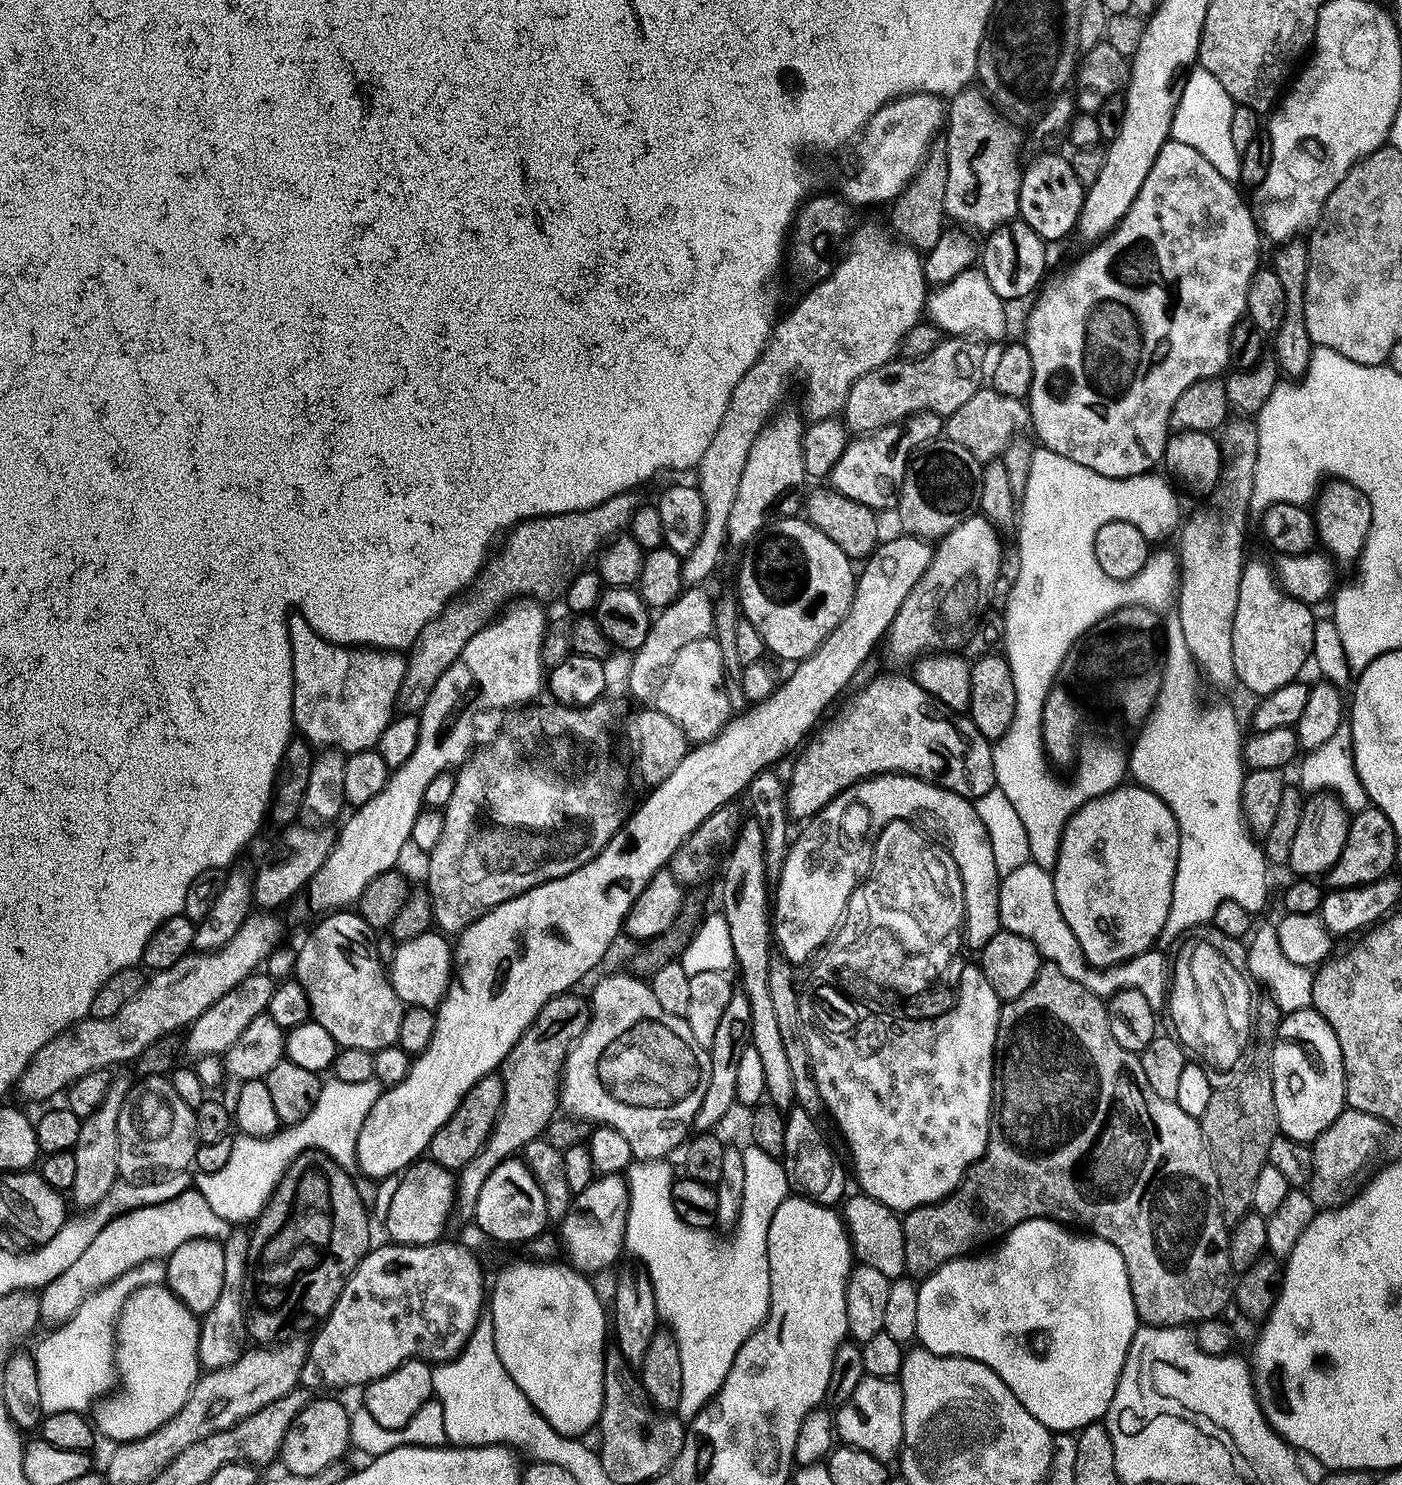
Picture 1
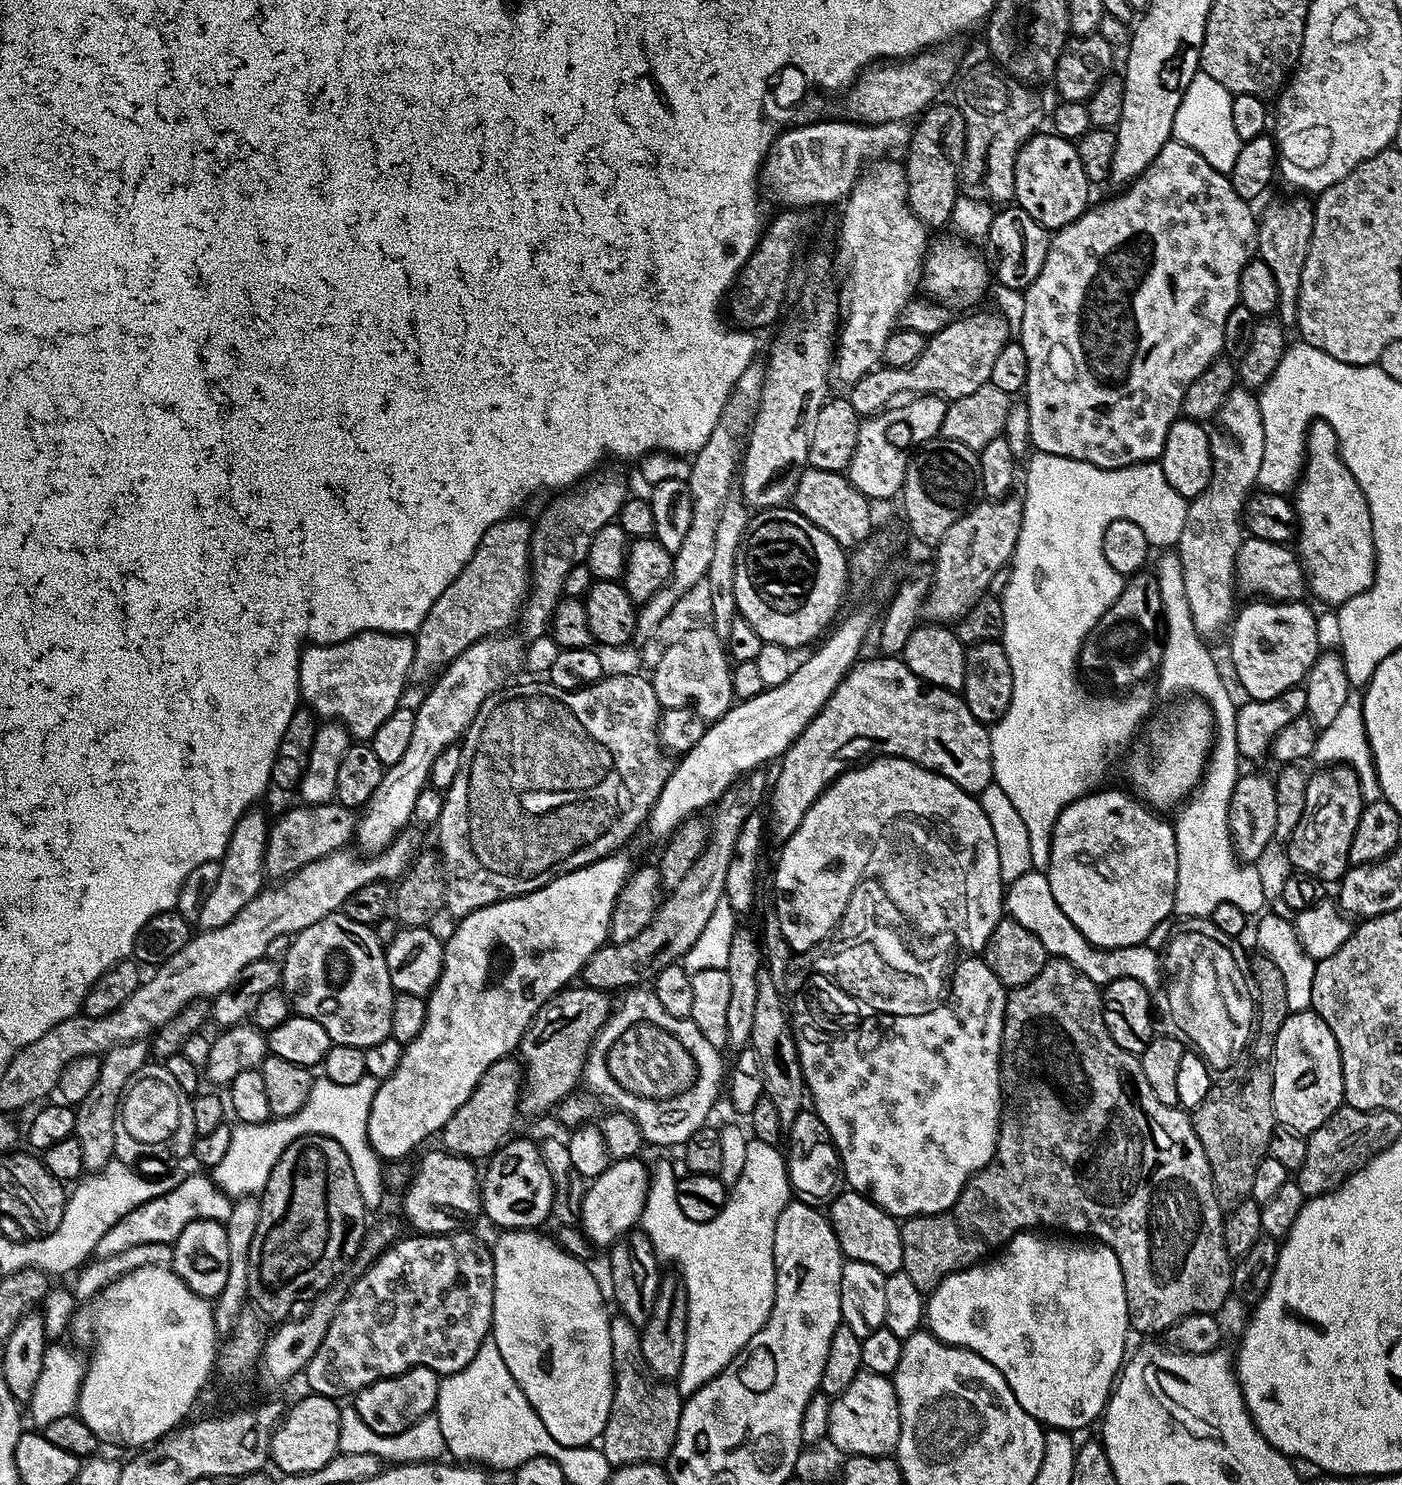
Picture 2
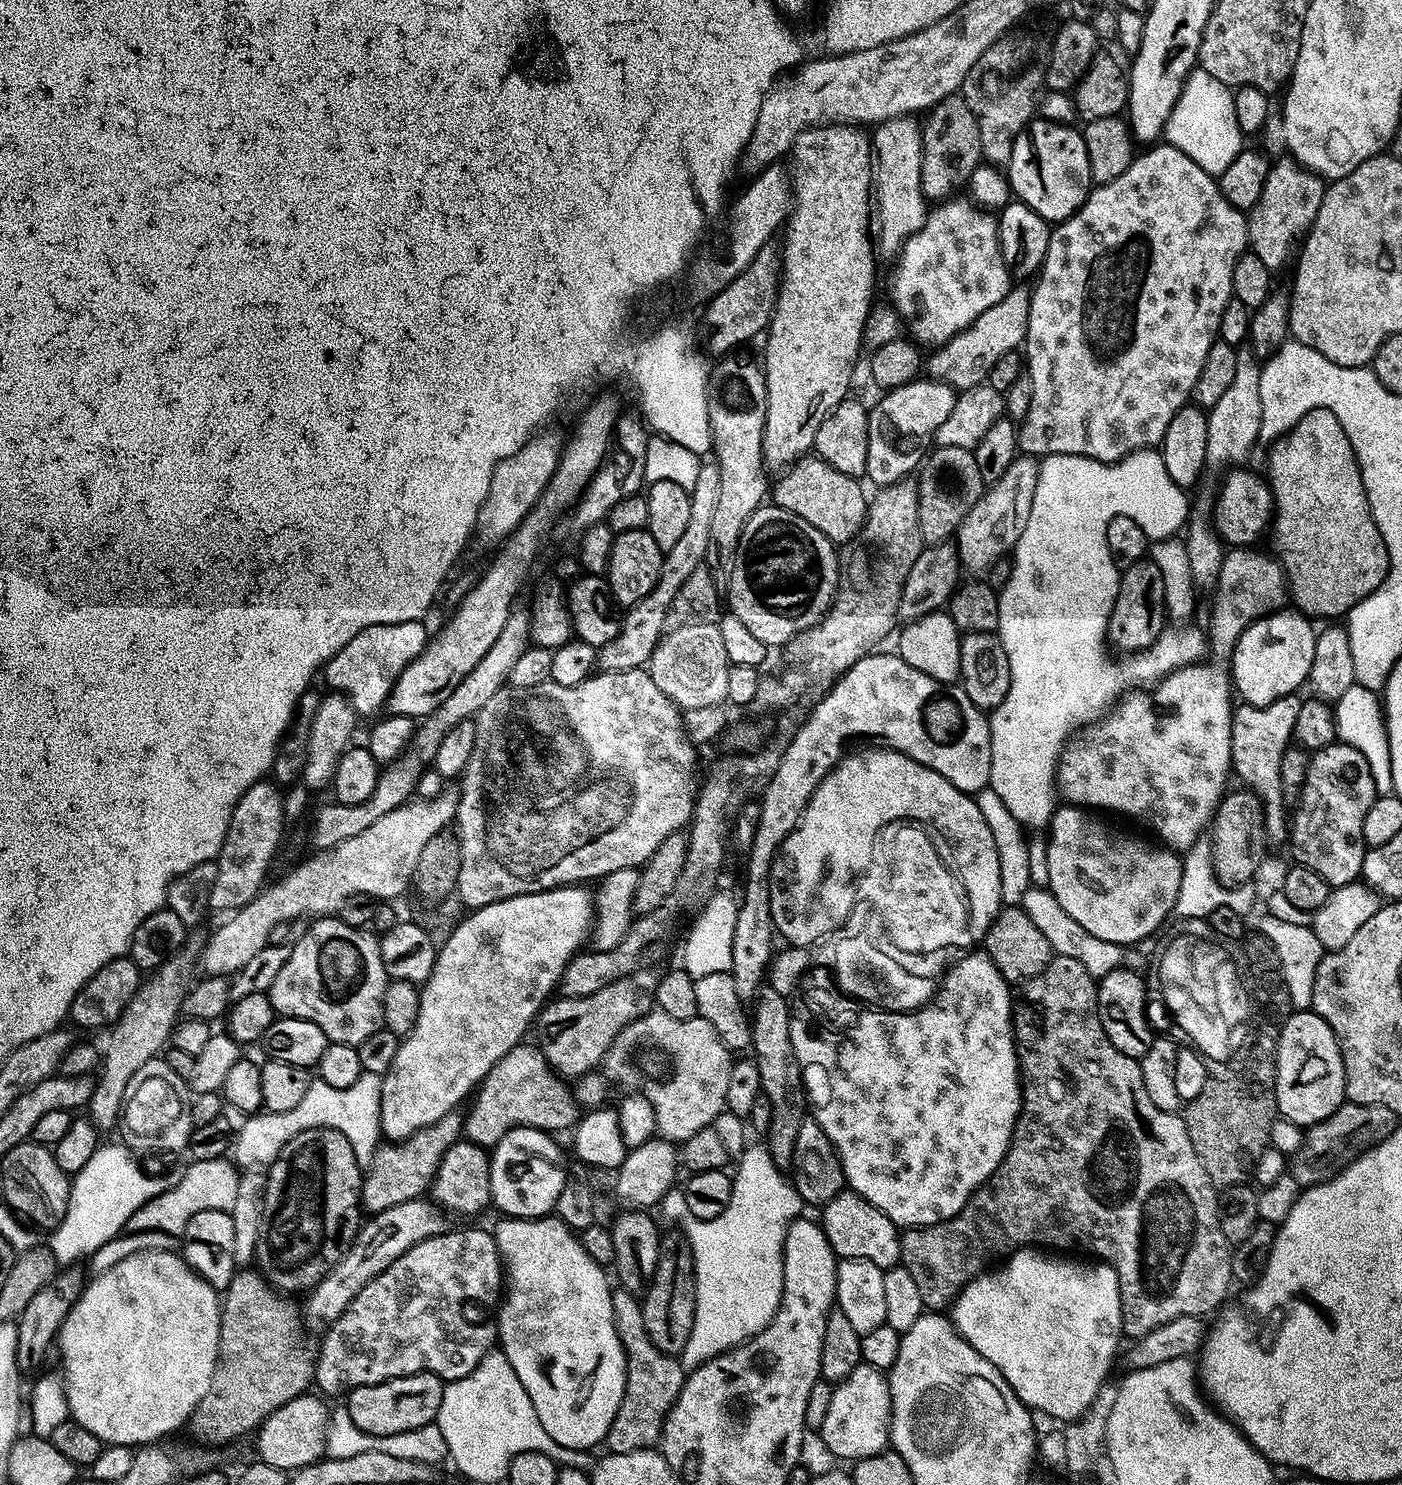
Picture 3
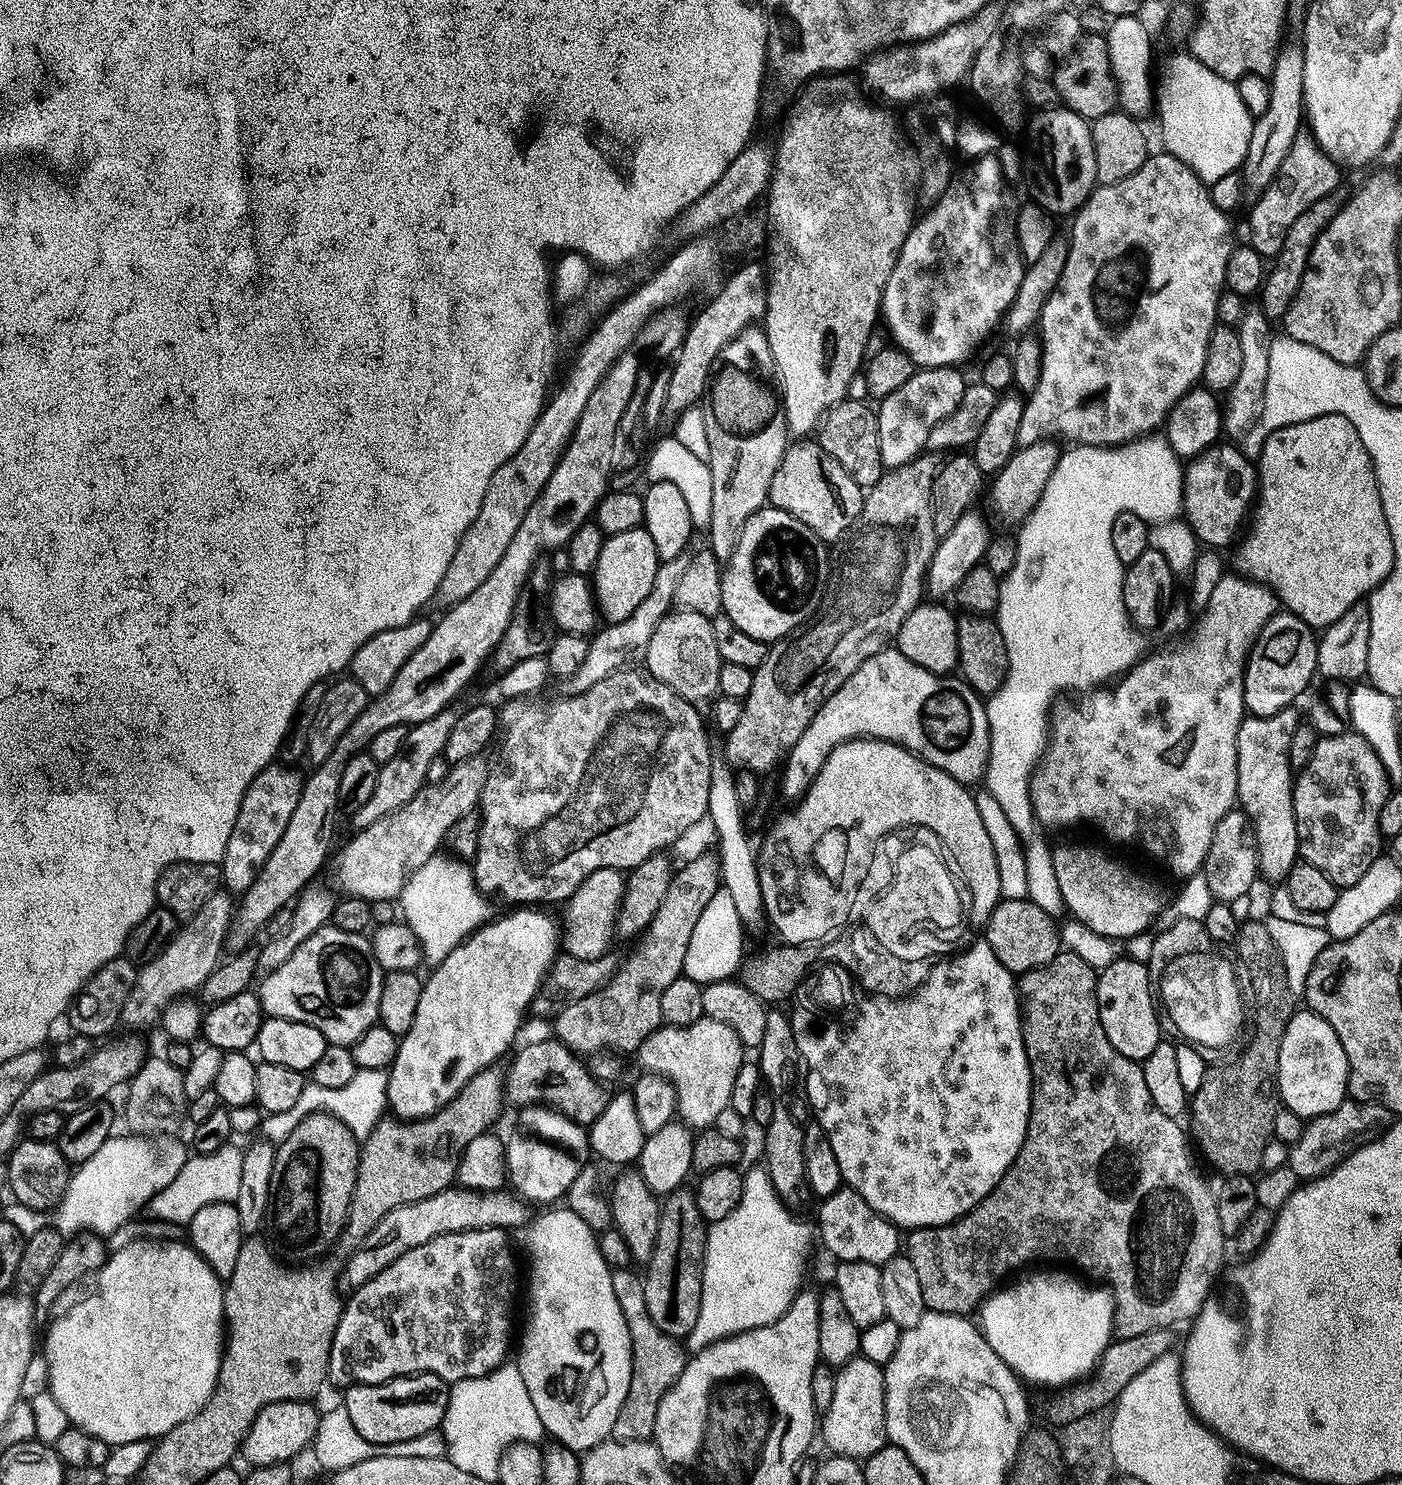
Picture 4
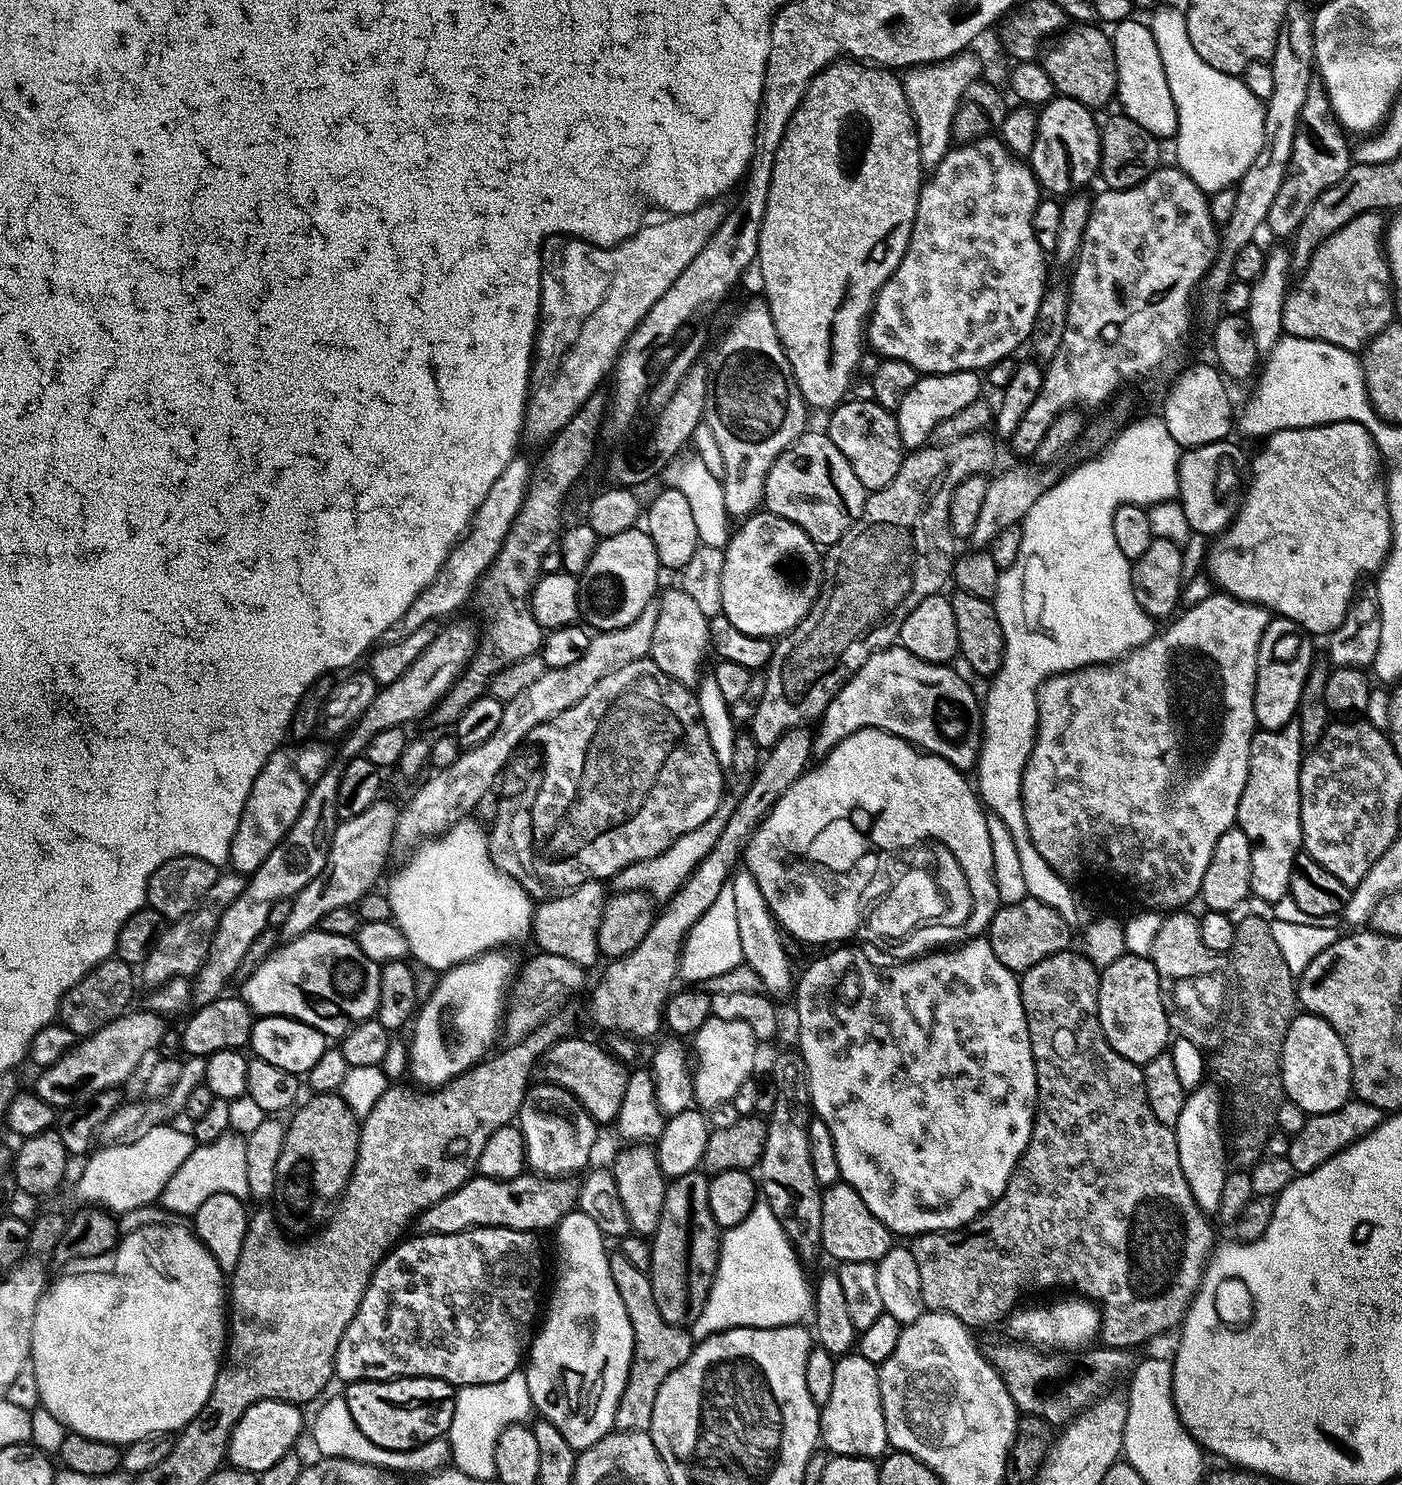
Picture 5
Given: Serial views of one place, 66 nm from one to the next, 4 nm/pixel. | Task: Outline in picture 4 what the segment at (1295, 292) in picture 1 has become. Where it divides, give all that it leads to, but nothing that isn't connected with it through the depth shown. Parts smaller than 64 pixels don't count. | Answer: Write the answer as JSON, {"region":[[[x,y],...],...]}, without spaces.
{"region":[[[1301,130],[1296,135],[1290,146],[1290,154],[1286,154],[1271,186],[1263,189],[1261,196],[1264,197],[1252,208],[1250,243],[1266,258],[1279,256],[1280,249],[1284,246],[1283,235],[1288,228],[1294,226],[1294,222],[1302,214],[1306,214],[1306,210],[1310,210],[1310,206],[1314,206],[1314,202],[1333,195],[1337,191],[1336,187],[1340,184],[1339,166],[1331,160],[1333,157],[1323,147],[1320,149],[1315,142],[1317,143],[1307,131]]]}

